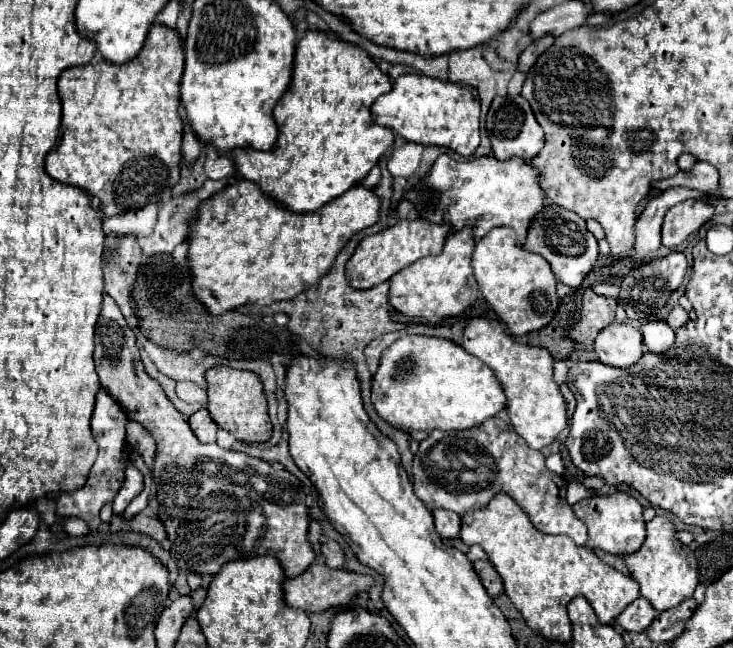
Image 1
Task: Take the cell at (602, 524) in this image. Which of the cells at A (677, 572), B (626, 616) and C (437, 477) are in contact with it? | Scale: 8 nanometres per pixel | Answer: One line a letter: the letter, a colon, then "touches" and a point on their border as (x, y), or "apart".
A: touches (642, 544)
B: apart
C: touches (583, 522)

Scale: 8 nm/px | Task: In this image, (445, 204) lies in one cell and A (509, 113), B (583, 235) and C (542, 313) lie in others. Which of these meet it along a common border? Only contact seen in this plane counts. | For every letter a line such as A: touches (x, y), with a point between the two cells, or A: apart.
A: touches (509, 158)
B: touches (531, 220)
C: touches (500, 226)

